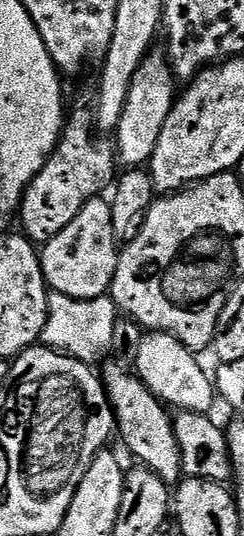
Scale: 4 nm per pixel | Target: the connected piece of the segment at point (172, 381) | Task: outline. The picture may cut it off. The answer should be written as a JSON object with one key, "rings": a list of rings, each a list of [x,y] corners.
{"rings":[[[149,330],[142,335],[135,349],[137,364],[135,371],[145,385],[152,390],[157,399],[177,410],[186,412],[210,411],[209,407],[215,400],[215,384],[207,373],[201,369],[196,360],[194,349],[189,348],[178,336],[172,336],[162,330]]]}

